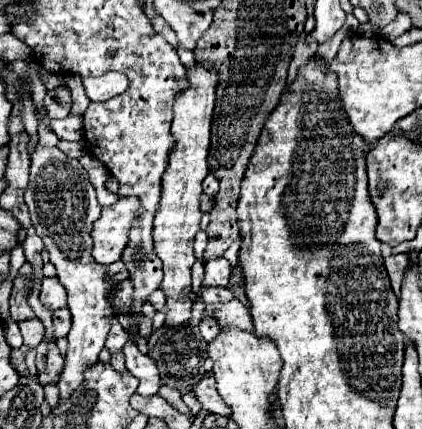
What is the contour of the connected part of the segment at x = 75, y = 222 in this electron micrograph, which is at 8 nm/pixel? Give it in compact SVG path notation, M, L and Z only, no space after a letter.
M39 146L31 156L31 178L25 190L25 202L35 230L49 250L51 264L57 268L57 278L67 290L67 302L73 316L73 326L67 336L67 360L59 376L61 398L67 398L83 382L83 372L91 364L99 362L99 352L105 346L111 320L117 318L109 300L115 288L115 282L107 280L109 266L95 262L91 256L91 228L101 216L101 206L97 202L89 174L79 164L79 160L65 156L59 148Z

